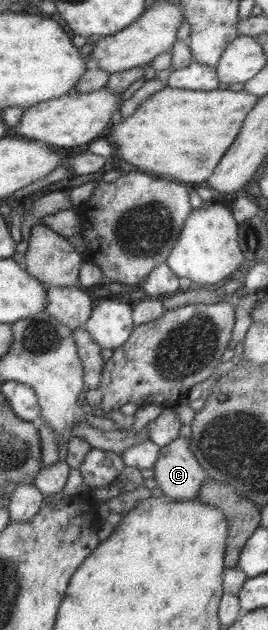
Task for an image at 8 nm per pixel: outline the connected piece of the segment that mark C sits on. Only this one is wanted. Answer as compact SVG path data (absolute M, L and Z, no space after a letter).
M178 437L160 448L153 470L159 488L168 497L174 498L174 501L194 501L194 499L199 499L199 493L204 483L210 481L209 475L196 459L190 447L189 438L185 437Z

